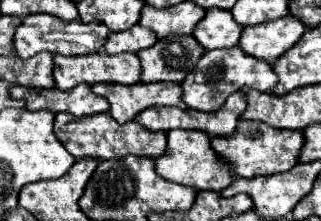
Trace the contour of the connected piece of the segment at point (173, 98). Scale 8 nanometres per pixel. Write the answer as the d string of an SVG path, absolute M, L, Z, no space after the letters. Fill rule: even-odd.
M109 84L109 90L105 98L111 104L111 118L119 124L131 122L139 112L151 106L175 106L175 108L187 108L181 100L181 88L179 84L133 84L133 86L121 86L121 84Z

